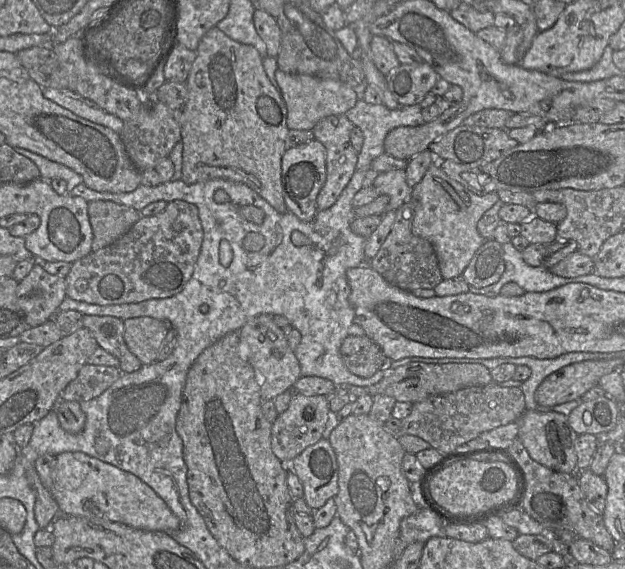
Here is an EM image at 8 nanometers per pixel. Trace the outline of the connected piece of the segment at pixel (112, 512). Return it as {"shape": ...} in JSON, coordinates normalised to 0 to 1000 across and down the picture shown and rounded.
{"shape":[[[101,794],[88,801],[86,842],[78,859],[98,903],[160,910],[189,917],[230,933],[254,933],[274,938],[285,931],[288,916],[248,863],[219,837],[133,794]]]}

